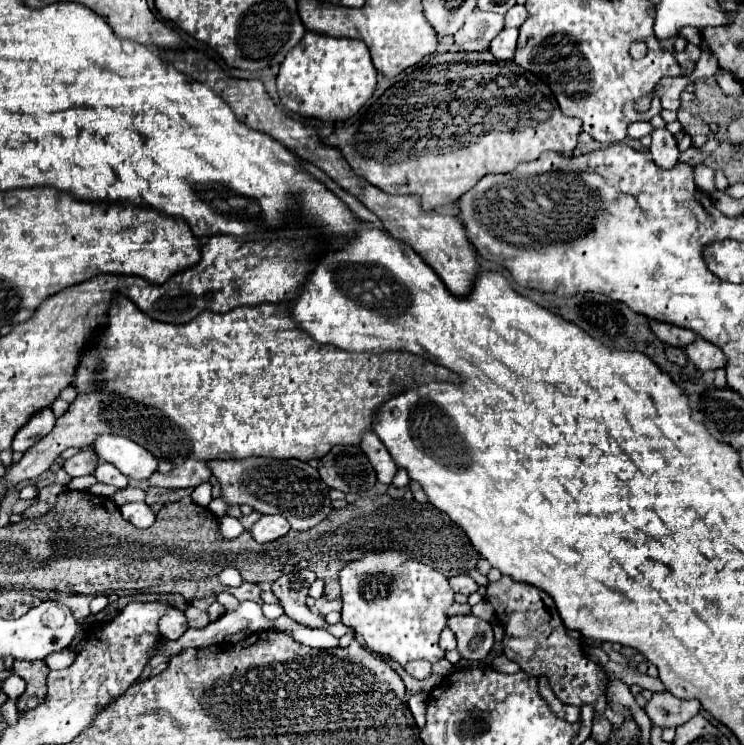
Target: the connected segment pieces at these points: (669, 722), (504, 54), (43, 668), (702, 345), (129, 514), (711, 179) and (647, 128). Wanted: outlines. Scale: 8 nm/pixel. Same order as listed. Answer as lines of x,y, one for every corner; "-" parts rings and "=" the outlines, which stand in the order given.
653,692
653,698
645,704
645,712
651,724
659,728
677,728
697,716
701,702
697,698
681,700
669,692
=
505,28
489,46
489,52
499,58
499,60
511,60
517,48
517,36
519,30
517,28
=
23,660
23,662
13,662
13,672
27,682
27,690
17,701
18,712
23,714
25,710
35,708
43,702
47,694
46,679
50,670
43,660
35,662
=
697,338
695,342
691,342
685,348
685,354
689,358
689,362
695,364
697,370
705,372
705,370
717,370
725,366
725,354
711,342
=
129,502
129,504
123,504
119,510
123,518
137,528
149,528
155,522
155,514
145,502
=
695,166
695,182
707,194
717,192
717,188
715,188
715,170
711,170
707,166
=
633,122
633,124
629,124
629,128
627,128
627,136
629,138
641,138
641,136
645,136
645,134
651,134
651,124
649,122

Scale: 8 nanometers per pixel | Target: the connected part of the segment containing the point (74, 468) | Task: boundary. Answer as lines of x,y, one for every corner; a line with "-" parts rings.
85,448
85,450
81,450
77,456
65,460
65,462
63,462
63,470
65,470
71,478
75,478
75,476
93,474
93,470
95,470
97,464
99,464
99,458
97,458
95,450

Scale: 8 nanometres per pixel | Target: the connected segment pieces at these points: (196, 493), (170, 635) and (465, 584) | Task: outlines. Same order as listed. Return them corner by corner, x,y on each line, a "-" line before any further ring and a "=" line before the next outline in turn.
205,482
205,484
197,486
197,488
193,490
193,494
191,494
193,502
195,502
195,504
199,504
199,506
207,506
207,504
211,502
211,490
213,490
213,486
211,486
209,482
=
167,604
165,614
159,620
159,634
165,640
177,640
179,636
183,636
183,632
187,630
187,618
181,610
177,610
173,604
=
457,574
457,576
449,578
449,584
451,584
451,588
453,588
455,592
465,594
465,596
473,594
473,592
479,588
479,586
477,586
477,582
475,582
469,574

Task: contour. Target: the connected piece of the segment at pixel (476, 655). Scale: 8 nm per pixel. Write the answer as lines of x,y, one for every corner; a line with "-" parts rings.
467,614
467,616
451,616
449,628
457,636
457,652
467,660
481,660
493,648
491,624

